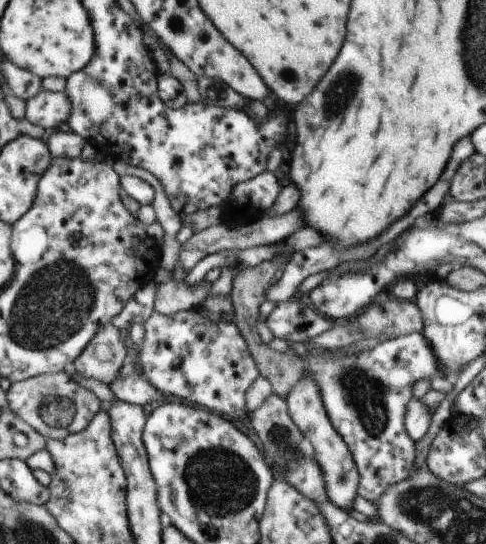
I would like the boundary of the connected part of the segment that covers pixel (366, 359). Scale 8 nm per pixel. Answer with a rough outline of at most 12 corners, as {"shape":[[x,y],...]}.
{"shape":[[422,333],[356,357],[290,343],[375,503],[411,472],[416,381],[440,375]]}

